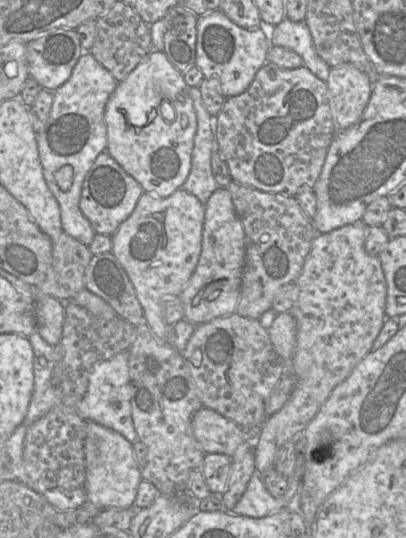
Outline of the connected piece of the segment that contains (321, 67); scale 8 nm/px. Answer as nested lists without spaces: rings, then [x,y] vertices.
[[[284,18],[274,27],[270,44],[295,51],[302,57],[303,66],[322,81],[328,79],[331,67],[317,54],[311,32],[304,21],[294,22]]]

